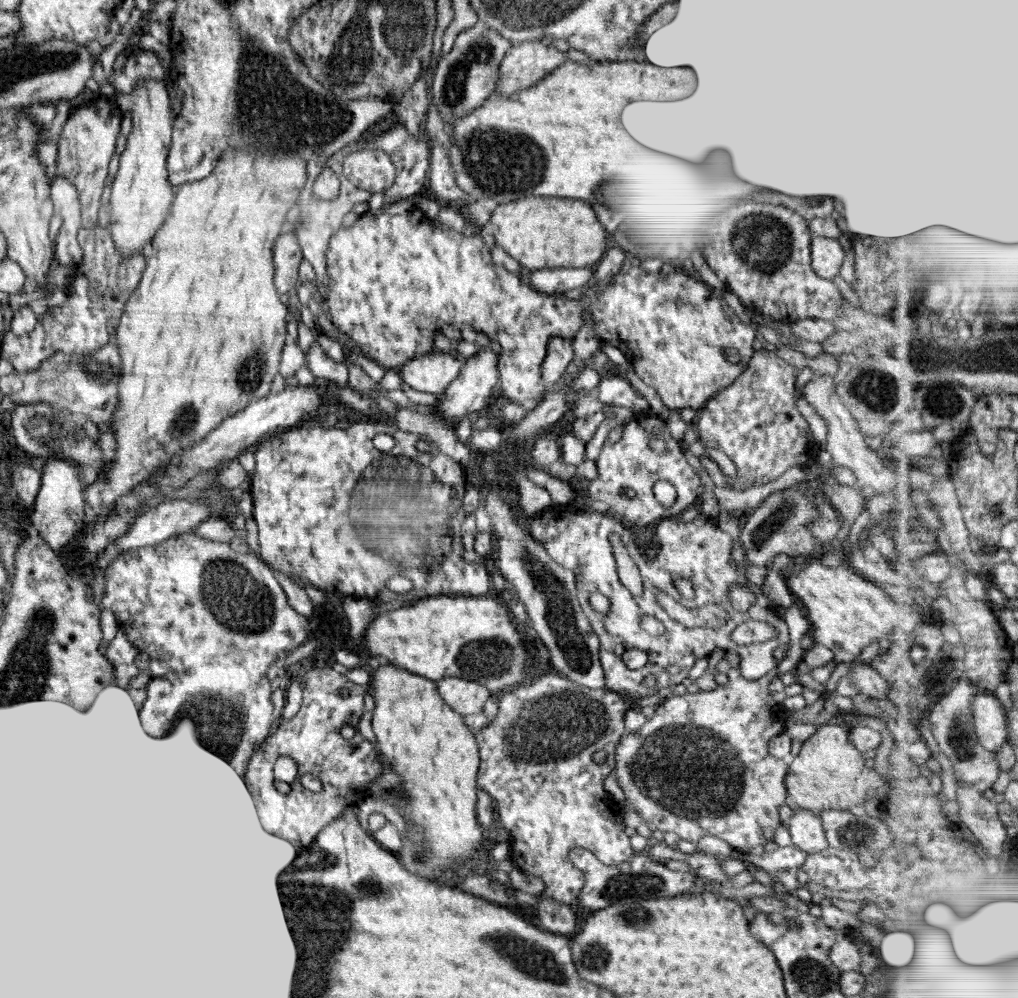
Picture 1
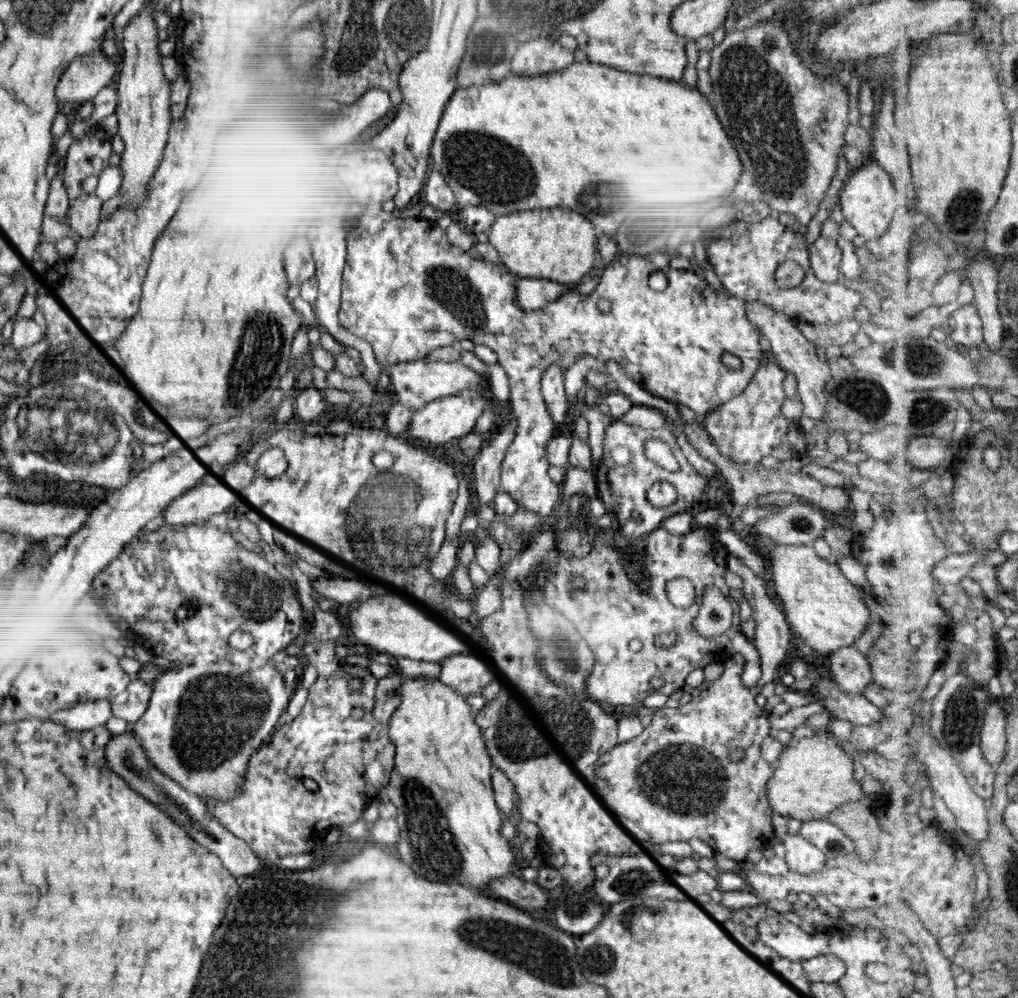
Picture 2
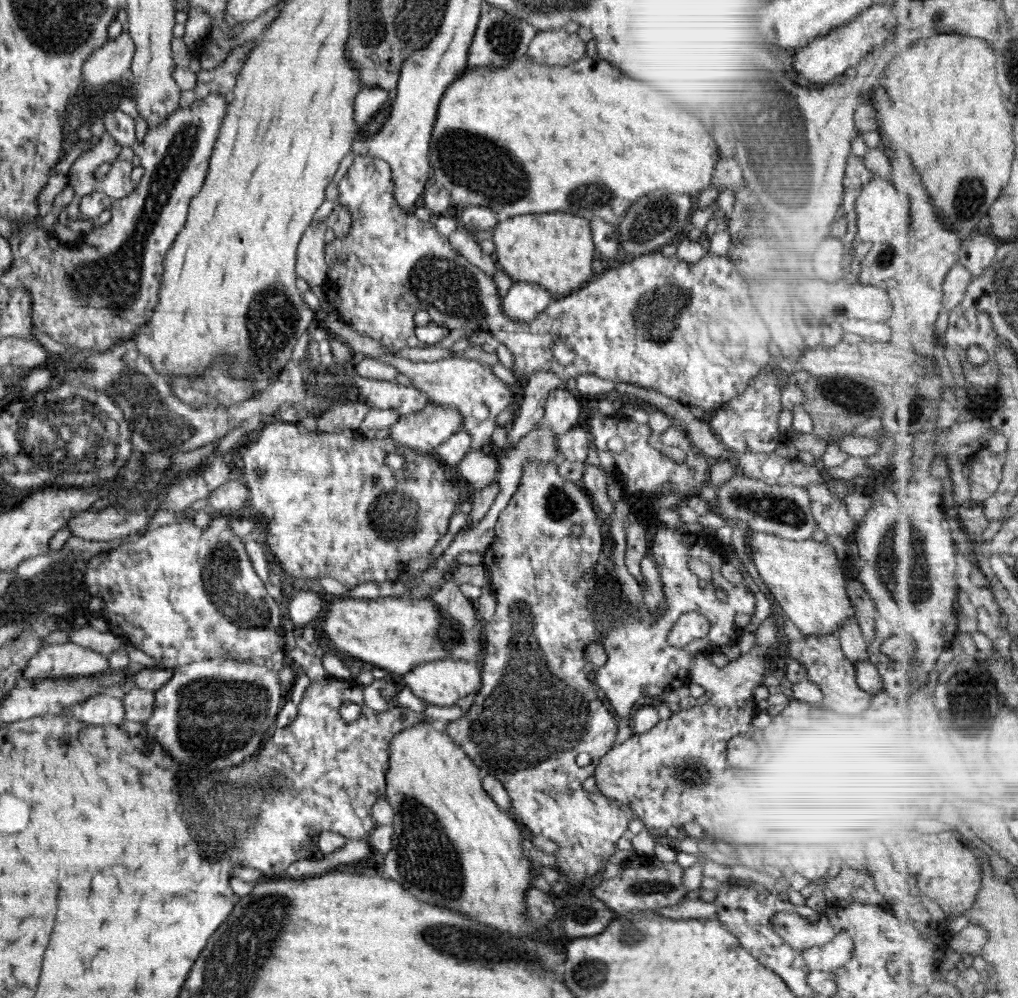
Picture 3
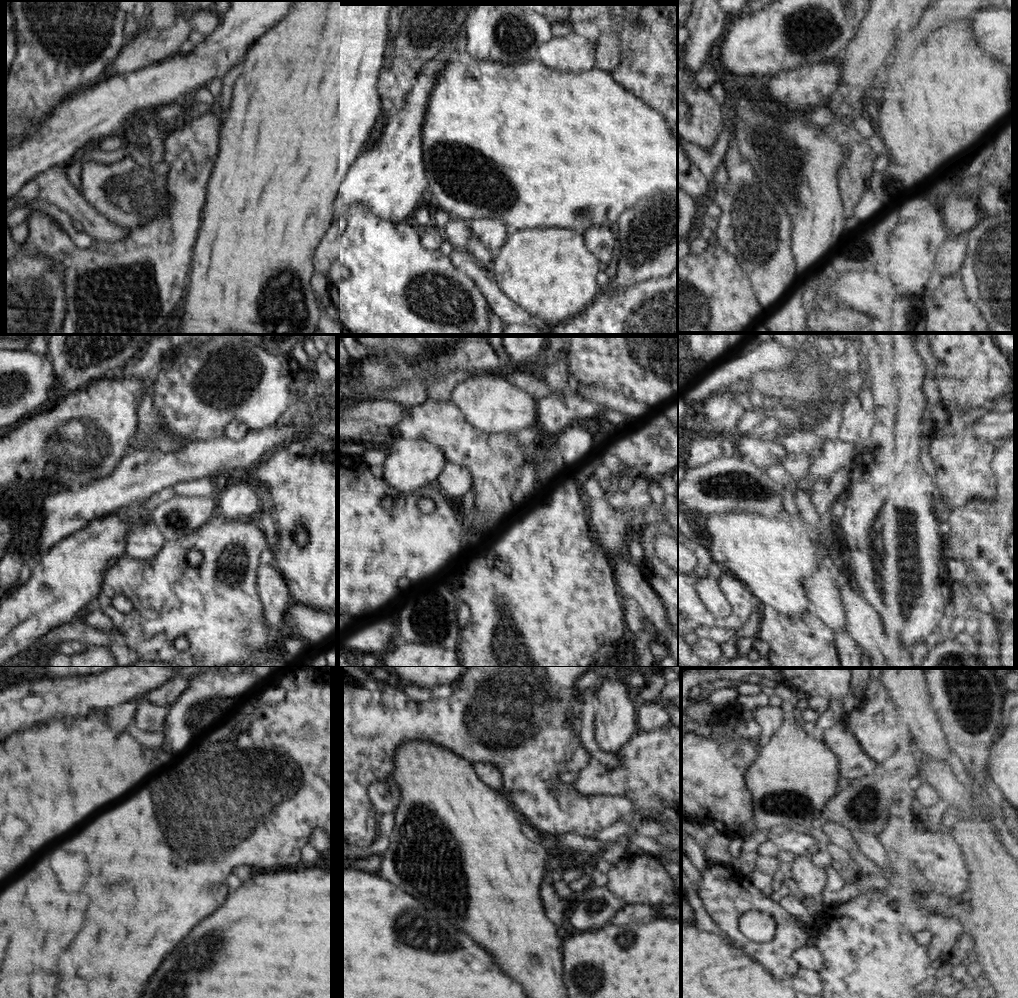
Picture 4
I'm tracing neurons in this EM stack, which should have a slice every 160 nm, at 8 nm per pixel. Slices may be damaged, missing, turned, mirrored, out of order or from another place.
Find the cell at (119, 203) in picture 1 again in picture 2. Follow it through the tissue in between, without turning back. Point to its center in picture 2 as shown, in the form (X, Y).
(144, 103)

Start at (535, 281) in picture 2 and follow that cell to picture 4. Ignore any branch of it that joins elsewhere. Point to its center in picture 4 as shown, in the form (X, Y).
(523, 342)

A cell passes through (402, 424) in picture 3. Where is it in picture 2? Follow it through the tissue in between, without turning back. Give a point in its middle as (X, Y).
(444, 421)

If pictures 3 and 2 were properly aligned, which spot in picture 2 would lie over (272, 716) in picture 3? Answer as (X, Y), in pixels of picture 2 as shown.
(279, 708)

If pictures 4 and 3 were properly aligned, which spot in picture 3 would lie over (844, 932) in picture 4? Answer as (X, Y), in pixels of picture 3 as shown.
(842, 930)

